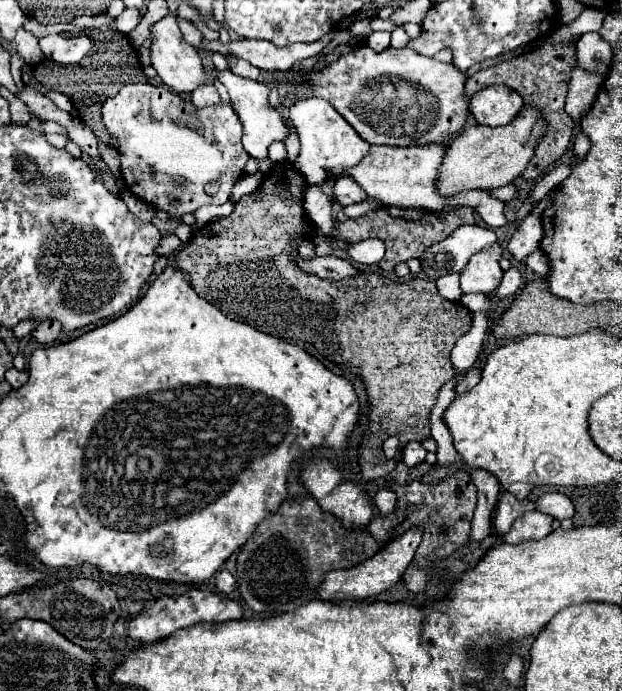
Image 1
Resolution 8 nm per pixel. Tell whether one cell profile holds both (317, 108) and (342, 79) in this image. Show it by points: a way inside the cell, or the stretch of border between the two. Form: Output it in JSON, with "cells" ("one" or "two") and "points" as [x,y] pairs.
{"cells":"two","points":[[314,96],[326,99],[354,127],[360,134],[360,137],[372,145]]}

